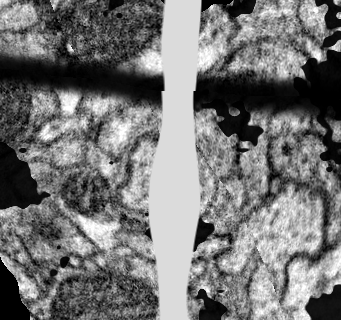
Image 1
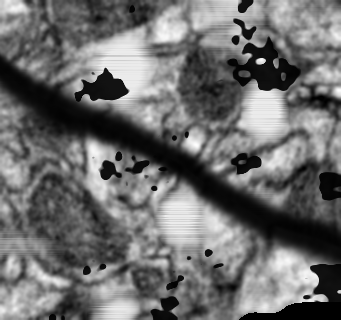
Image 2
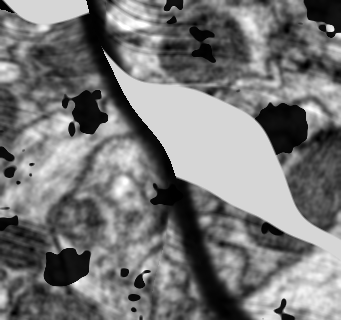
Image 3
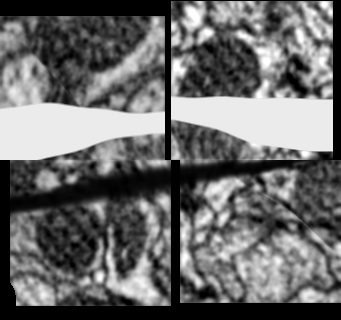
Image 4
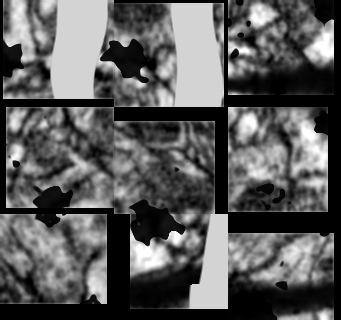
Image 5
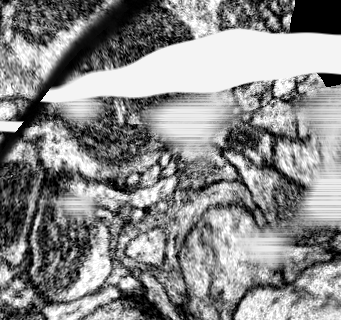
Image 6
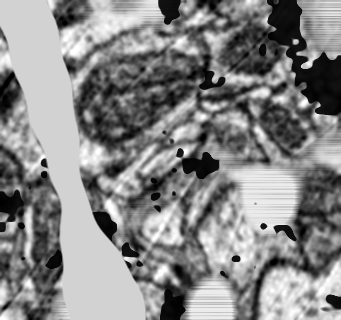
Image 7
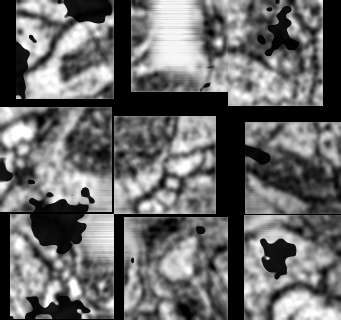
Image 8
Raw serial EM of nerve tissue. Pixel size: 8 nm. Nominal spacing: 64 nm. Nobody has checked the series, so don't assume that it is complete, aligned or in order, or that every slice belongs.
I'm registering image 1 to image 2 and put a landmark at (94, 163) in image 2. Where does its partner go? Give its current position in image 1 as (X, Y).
(101, 241)

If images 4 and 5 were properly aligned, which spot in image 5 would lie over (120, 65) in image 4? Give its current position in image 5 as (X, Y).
(320, 42)

